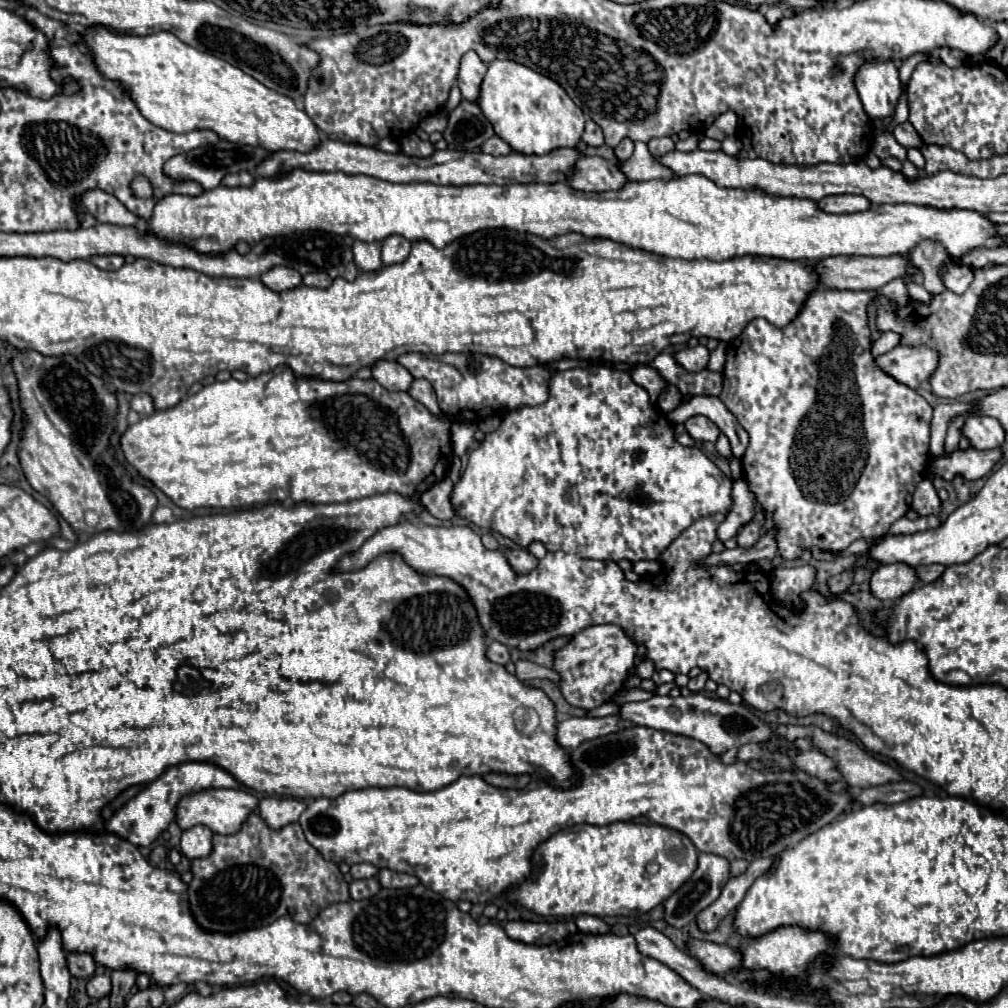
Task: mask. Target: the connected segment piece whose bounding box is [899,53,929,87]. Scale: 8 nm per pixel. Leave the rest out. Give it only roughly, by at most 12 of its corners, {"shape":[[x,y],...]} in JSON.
{"shape":[[925,53],[911,55],[901,63],[899,77],[903,87],[907,85],[909,75],[915,65],[929,61]]}

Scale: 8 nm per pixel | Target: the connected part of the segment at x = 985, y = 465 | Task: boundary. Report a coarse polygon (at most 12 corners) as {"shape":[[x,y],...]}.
{"shape":[[1003,449],[955,451],[931,461],[945,481],[985,477]]}

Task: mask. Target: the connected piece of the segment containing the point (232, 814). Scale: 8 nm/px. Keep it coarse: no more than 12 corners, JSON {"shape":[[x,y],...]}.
{"shape":[[205,789],[177,805],[181,829],[233,835],[257,809],[245,789]]}

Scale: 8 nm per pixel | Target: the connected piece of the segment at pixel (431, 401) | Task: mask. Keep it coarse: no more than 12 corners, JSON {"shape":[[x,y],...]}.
{"shape":[[413,379],[409,395],[433,415],[441,415],[433,387],[425,379]]}

